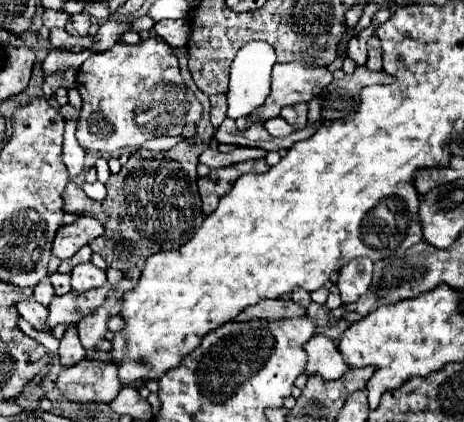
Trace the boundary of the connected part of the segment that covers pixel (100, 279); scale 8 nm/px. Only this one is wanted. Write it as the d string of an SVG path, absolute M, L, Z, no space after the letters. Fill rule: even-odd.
M92 262L78 264L72 270L72 290L74 292L88 292L92 288L100 288L106 284L106 272L96 268Z

